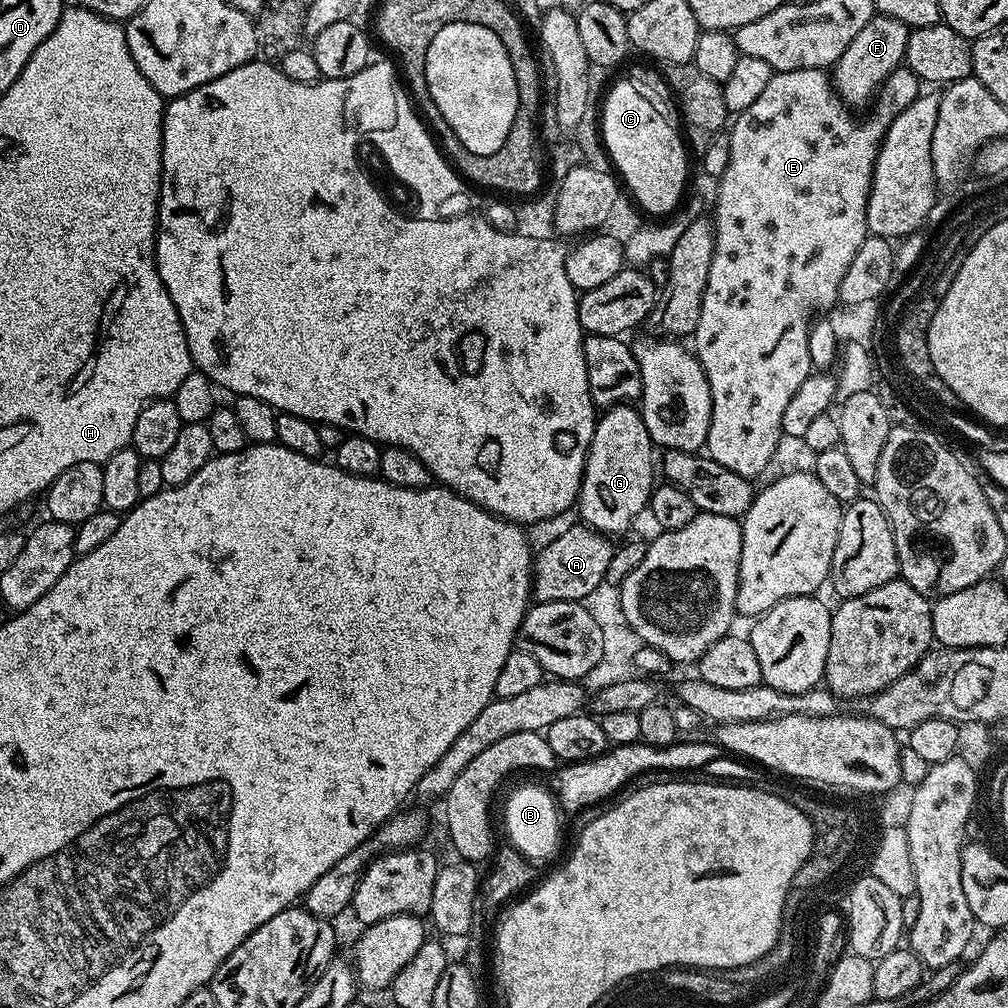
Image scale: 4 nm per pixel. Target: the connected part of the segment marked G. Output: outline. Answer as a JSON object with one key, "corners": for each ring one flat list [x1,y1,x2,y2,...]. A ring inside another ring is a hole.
{"corners":[[626,403,603,409,596,421,594,438,584,463,579,519,609,538,616,538,619,532,626,531,639,518,640,511,643,513,647,509,652,496,652,452,654,445,650,430,646,430,639,407]]}

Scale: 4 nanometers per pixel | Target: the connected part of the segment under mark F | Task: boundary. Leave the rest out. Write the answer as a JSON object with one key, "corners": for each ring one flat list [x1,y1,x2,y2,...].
{"corners":[[877,14,870,18,870,22,866,22,866,26,862,26,854,42,846,46,842,58,838,58,830,75,836,92,849,109,867,109,875,101,884,79,904,64,909,31,908,25,898,22,898,18]]}

